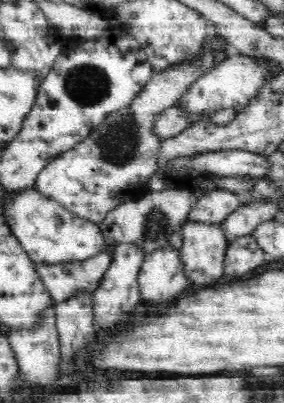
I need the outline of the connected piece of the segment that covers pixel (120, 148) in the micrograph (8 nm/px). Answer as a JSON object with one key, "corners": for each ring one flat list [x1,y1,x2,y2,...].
{"corners":[[208,56,198,64,188,64,186,68,165,67,162,72,155,72,143,93,129,106,104,118,104,122,92,129,82,144,76,145,69,153,60,154,44,168,33,186,35,191,50,201,56,201,77,217,96,224,124,202,146,196,150,192,146,183,160,166,157,156,162,140,153,133,154,121,163,110,175,106,198,78,218,64,217,60]]}

